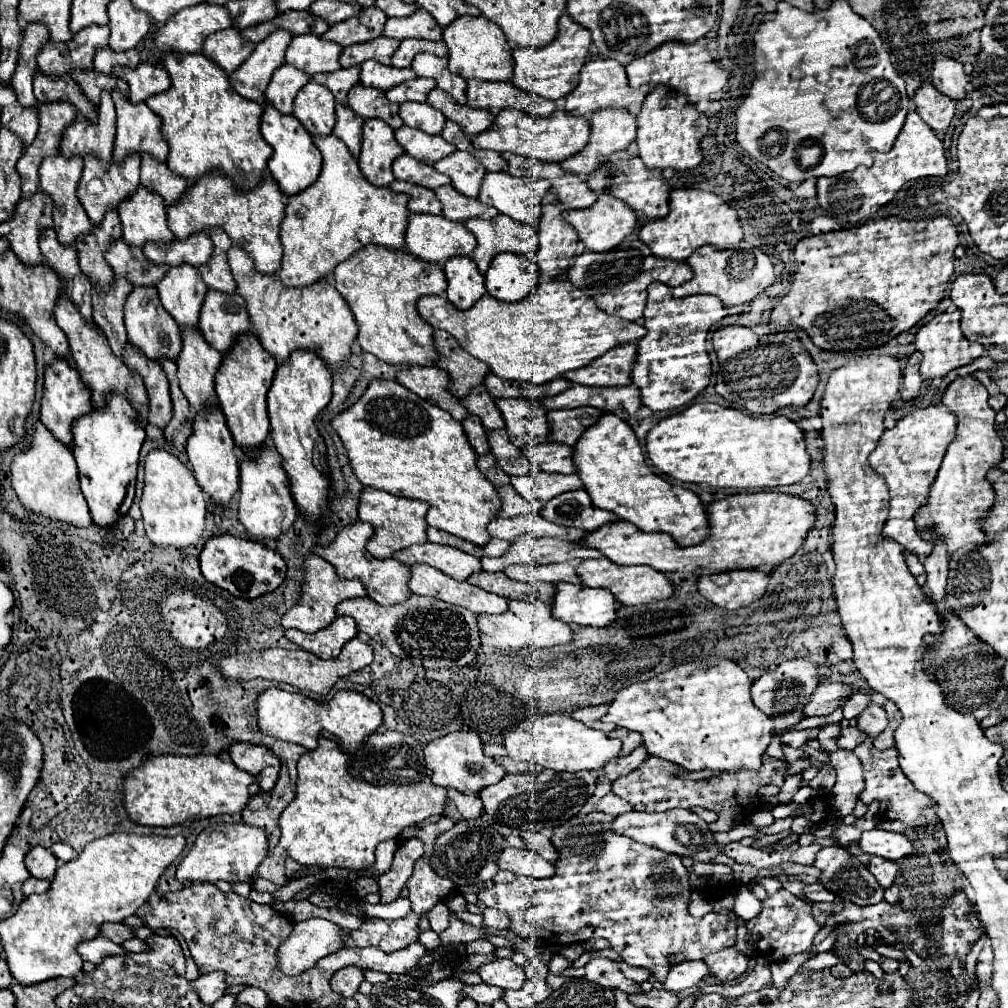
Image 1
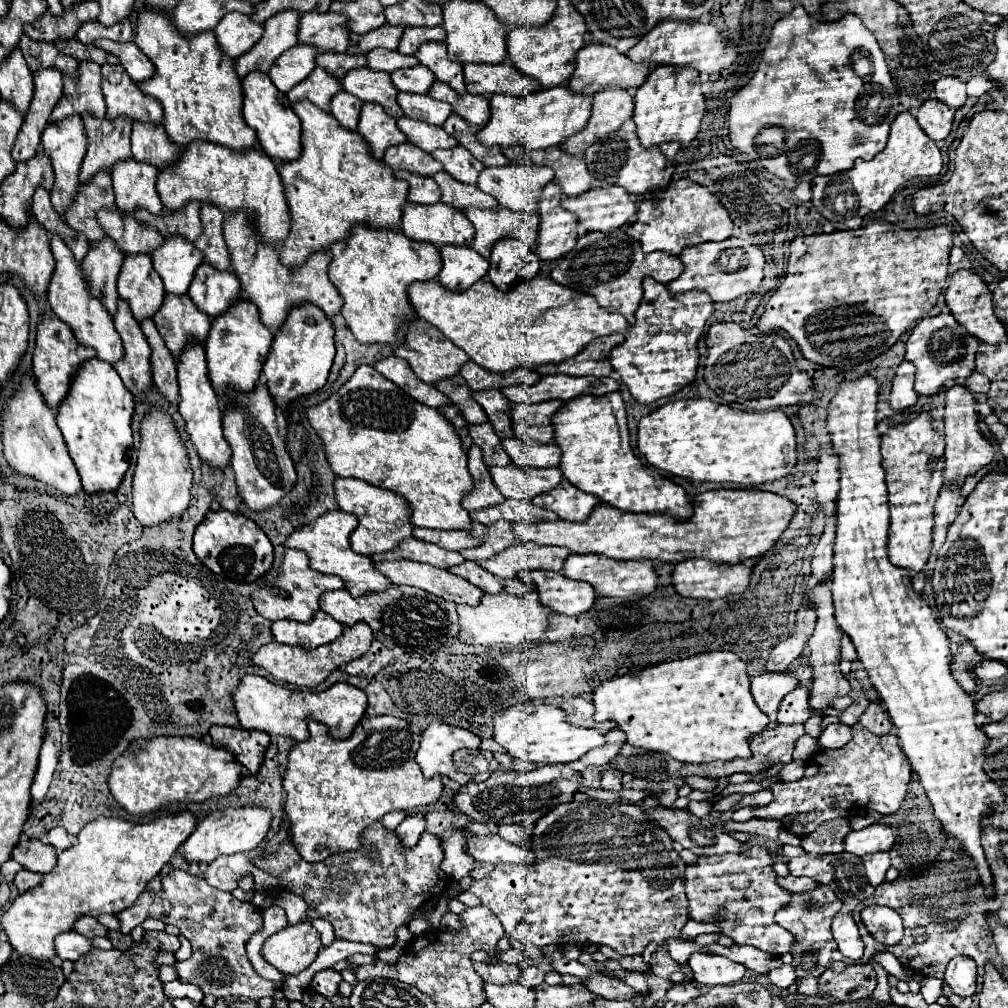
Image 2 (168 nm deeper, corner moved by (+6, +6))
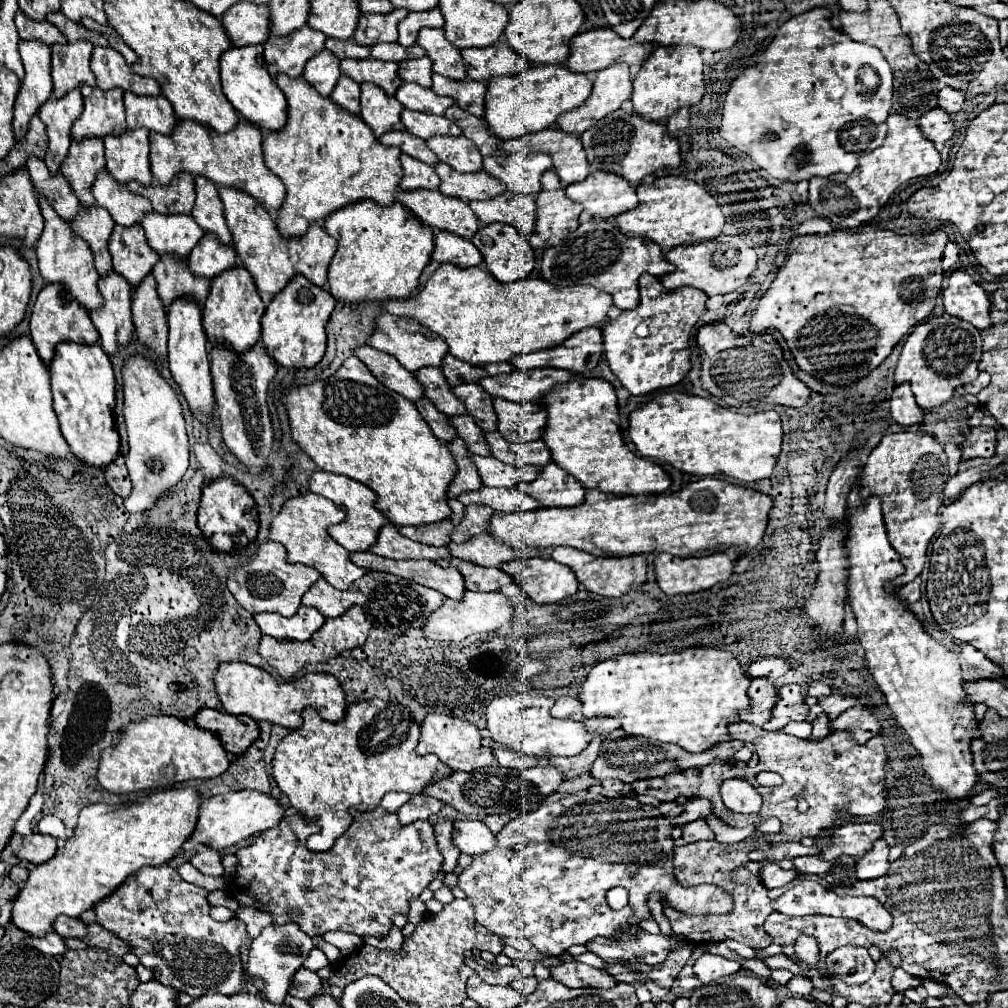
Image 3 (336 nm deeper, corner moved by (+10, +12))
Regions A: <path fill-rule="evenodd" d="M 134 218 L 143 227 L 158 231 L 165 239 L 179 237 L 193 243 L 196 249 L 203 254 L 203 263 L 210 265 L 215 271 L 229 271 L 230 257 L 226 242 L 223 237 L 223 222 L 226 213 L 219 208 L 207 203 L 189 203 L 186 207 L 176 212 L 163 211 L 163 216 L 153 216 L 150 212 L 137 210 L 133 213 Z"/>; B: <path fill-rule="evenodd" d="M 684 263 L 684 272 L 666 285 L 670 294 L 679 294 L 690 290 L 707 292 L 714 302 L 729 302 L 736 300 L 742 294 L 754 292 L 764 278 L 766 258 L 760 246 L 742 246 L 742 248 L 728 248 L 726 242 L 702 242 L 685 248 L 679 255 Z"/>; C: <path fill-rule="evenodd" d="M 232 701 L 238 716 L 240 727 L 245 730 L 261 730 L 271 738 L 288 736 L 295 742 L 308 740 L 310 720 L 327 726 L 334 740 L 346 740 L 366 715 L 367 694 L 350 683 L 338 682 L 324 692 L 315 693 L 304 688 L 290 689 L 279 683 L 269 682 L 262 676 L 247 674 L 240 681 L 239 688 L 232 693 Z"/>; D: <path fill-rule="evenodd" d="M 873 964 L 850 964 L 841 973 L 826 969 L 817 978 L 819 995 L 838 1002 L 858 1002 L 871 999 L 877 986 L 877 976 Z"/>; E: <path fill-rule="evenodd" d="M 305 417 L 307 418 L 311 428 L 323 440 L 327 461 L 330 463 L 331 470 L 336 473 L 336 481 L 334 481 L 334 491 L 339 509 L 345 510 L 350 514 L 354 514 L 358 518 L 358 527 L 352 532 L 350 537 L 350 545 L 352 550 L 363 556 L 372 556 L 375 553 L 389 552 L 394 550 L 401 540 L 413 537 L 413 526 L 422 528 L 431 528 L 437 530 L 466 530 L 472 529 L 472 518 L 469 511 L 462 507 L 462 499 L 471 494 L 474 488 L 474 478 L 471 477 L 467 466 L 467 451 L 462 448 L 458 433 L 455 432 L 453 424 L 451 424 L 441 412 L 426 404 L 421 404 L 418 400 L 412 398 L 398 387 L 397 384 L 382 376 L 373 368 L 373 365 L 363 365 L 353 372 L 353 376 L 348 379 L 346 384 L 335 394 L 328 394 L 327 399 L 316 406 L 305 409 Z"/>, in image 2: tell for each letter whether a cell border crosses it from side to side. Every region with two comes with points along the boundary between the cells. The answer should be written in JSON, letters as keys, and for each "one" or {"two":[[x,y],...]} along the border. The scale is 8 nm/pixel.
{"A":{"two":[[202,204],[199,210],[202,230],[199,237],[192,242]]},"B":"one","C":"one","D":"one","E":{"two":[[339,477],[357,477],[377,487],[398,493],[410,506],[409,521],[413,525]]}}

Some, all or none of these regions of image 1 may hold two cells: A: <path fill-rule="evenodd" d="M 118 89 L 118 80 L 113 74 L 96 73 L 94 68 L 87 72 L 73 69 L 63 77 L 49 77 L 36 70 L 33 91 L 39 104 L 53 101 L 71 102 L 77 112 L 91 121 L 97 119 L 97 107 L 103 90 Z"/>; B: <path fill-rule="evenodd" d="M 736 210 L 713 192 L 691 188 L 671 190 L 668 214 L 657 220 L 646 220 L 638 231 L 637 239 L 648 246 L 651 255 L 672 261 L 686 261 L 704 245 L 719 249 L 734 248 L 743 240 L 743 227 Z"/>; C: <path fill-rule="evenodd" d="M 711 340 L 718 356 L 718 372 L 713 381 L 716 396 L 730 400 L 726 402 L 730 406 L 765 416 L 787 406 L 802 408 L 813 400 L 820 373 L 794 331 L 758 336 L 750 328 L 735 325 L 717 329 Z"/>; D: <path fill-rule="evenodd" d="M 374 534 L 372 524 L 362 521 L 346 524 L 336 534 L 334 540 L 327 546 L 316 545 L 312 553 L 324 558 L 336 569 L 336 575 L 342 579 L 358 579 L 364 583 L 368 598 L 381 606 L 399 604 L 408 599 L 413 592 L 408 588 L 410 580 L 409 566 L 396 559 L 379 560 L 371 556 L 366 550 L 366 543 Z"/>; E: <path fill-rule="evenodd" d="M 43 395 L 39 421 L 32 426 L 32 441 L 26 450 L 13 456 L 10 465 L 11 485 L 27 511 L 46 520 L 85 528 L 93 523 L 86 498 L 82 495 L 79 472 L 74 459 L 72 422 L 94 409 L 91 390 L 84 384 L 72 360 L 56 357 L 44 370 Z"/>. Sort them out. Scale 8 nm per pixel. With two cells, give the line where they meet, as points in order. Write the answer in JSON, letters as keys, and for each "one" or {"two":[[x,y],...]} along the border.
{"A":{"two":[[68,75],[76,82],[80,91],[96,107]]},"B":"one","C":"one","D":"one","E":{"two":[[39,421],[55,437],[70,447]]}}

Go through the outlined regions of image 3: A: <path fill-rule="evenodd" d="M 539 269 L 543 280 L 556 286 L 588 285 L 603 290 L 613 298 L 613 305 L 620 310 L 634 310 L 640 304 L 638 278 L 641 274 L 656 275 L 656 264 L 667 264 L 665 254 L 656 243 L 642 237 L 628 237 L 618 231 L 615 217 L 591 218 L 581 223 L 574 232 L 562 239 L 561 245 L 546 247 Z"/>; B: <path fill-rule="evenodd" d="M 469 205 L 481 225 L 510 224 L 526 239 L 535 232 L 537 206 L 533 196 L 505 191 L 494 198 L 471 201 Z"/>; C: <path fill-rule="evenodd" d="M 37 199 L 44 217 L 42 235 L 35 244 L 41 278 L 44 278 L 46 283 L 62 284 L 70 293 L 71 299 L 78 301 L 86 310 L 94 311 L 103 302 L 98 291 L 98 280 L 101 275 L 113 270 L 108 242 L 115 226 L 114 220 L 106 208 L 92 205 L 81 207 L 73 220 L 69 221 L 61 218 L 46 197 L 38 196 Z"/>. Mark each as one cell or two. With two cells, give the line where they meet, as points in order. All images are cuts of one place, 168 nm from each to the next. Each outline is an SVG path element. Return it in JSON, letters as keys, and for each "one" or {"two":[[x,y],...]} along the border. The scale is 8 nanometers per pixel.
{"A":"one","B":"one","C":{"two":[[70,221],[69,224],[73,231],[91,249],[94,267],[101,274]]}}

